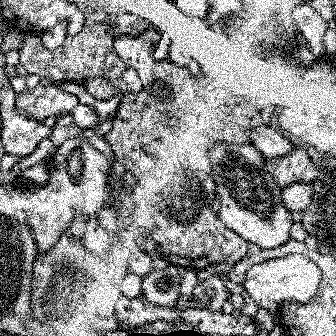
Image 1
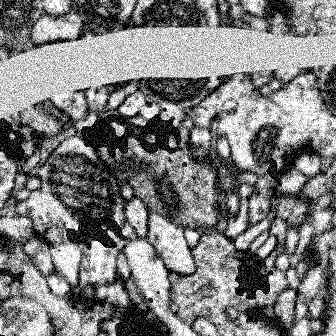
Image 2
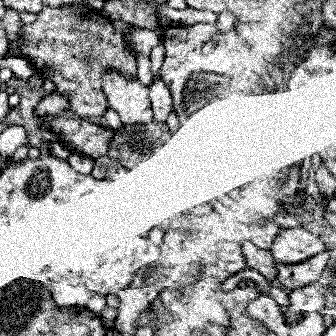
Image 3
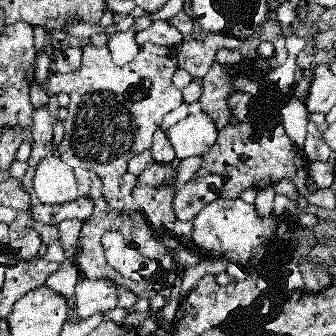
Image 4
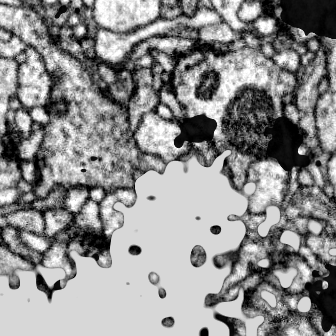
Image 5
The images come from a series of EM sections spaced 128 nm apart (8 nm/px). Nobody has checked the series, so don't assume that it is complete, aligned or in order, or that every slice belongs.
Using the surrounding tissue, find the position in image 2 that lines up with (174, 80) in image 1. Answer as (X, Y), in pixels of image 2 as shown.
(152, 204)

